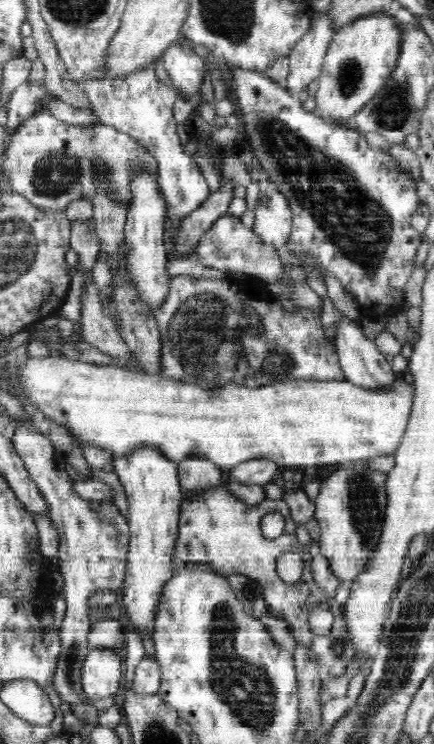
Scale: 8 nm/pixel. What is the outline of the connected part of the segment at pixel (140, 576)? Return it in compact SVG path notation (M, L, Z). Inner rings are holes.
M136 447L135 451L132 451L131 454L128 455L115 455L112 460L113 468L118 474L120 482L124 487L125 494L127 496L127 502L130 504L130 508L128 508L128 516L130 516L130 532L132 534L130 536L130 550L128 550L127 555L127 566L126 566L126 582L123 582L122 591L124 591L124 604L126 604L126 614L130 616L130 620L132 620L132 624L136 624L138 626L138 634L142 634L142 632L146 632L146 634L152 634L154 632L154 624L155 618L158 616L158 604L159 598L163 594L163 586L171 579L172 576L172 566L170 564L172 558L174 558L174 548L175 544L178 542L179 538L179 518L182 508L183 502L183 494L182 487L179 481L179 476L177 473L177 463L173 463L170 459L167 459L166 456L162 455L160 451L154 449L154 447Z

